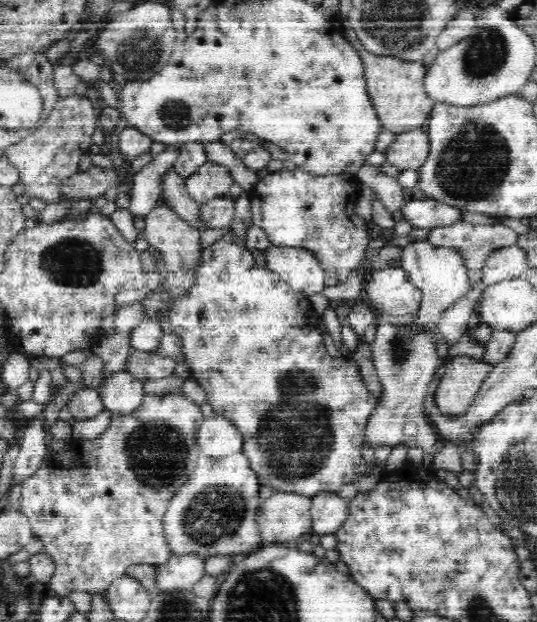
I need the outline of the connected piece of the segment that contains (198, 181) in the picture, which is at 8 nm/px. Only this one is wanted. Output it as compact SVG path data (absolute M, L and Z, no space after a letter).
M207 159L185 183L190 196L202 206L213 198L226 196L235 182L228 168Z

